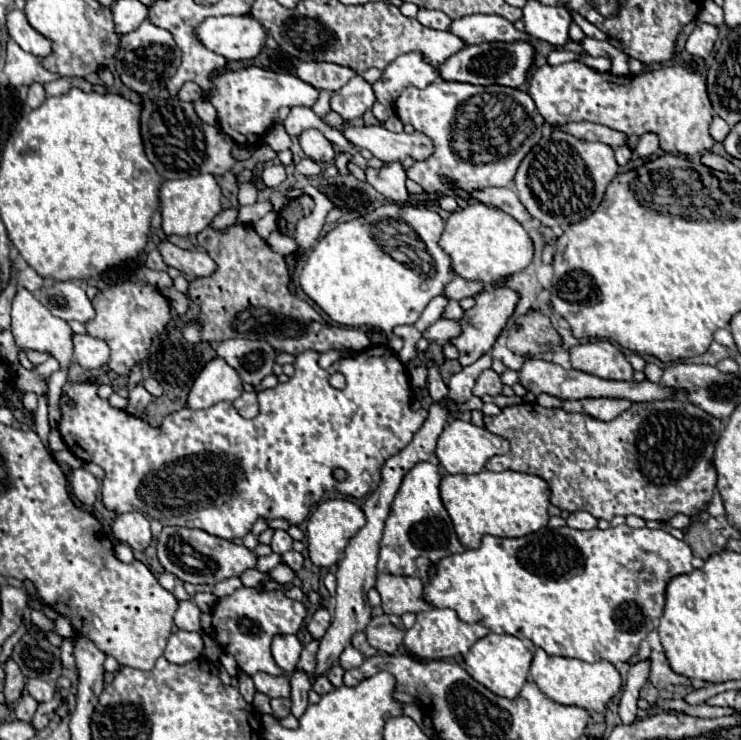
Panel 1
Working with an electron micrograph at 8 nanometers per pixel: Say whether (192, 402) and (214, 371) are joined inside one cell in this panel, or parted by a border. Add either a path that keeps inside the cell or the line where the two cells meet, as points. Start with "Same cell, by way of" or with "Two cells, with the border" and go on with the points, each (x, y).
Same cell, by way of (192, 398)

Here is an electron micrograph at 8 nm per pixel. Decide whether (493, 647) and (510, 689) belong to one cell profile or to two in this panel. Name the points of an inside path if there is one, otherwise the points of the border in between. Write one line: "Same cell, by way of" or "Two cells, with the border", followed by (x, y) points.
Same cell, by way of (502, 681)

